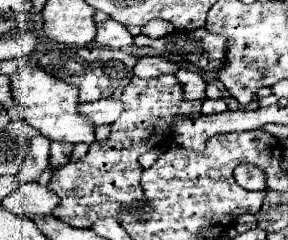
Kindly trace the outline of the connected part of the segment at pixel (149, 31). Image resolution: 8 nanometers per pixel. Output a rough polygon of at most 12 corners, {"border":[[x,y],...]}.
{"border":[[150,20],[142,34],[154,40],[166,36],[174,26],[164,20]]}

